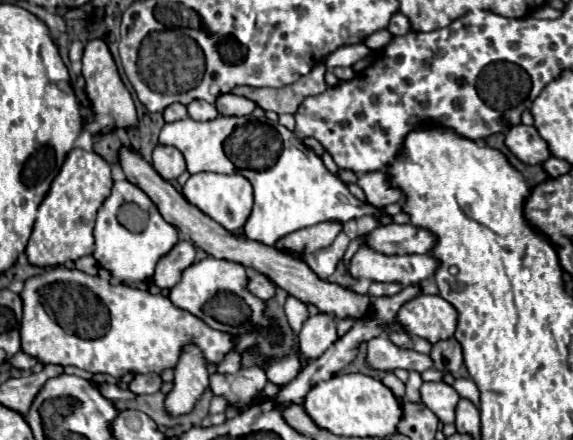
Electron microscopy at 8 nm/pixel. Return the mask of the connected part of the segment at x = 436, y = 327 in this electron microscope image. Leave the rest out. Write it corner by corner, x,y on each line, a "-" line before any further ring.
418,295
398,311
398,323
410,333
426,337
430,343
450,339
456,331
456,309
440,295

